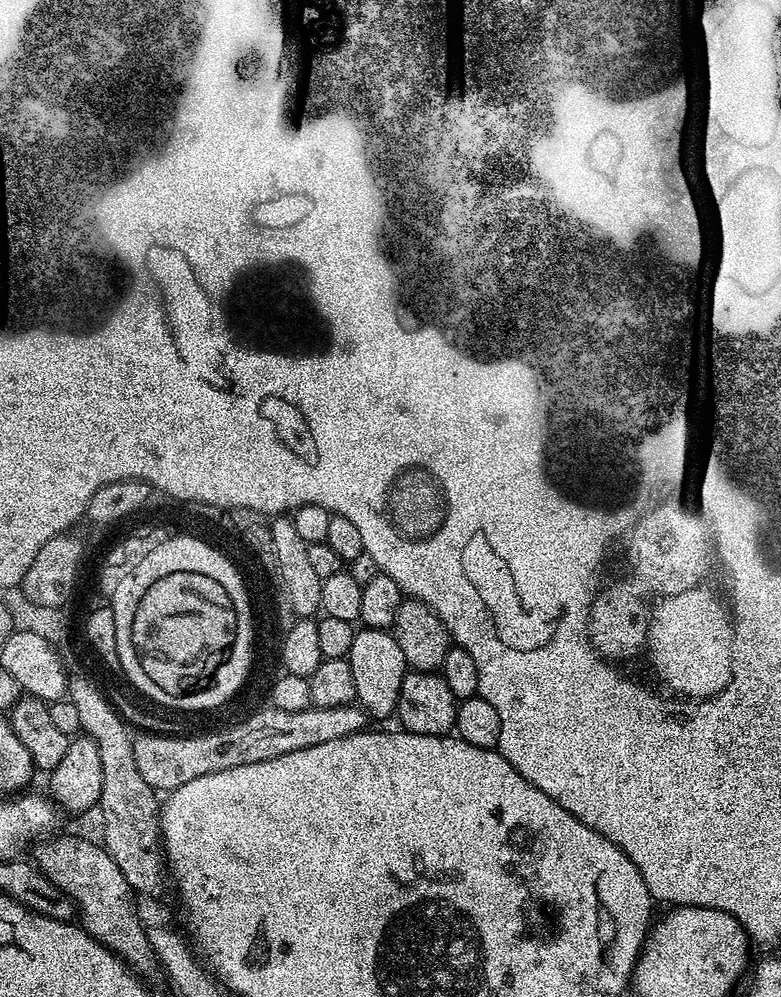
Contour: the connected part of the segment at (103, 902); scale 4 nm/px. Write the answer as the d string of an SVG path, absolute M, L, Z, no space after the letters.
M55 836L41 839L35 845L36 856L40 859L38 867L72 901L82 927L137 973L145 974L152 967L156 968L158 963L147 941L146 924L136 913L137 897L126 878L122 878L118 862L114 862L114 858L99 843L75 840L72 836Z

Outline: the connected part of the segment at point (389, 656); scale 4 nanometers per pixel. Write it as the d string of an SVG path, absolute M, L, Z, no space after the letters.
M361 627L354 634L354 642L350 642L350 650L346 657L350 662L350 670L354 674L355 703L368 713L369 717L384 720L396 711L396 703L402 690L402 678L409 671L406 658L402 658L402 650L393 638L391 631L382 628Z

